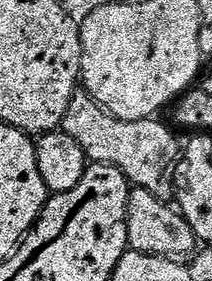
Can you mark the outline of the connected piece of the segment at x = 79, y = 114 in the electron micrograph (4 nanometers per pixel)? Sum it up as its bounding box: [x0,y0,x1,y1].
[61,89,181,201]

